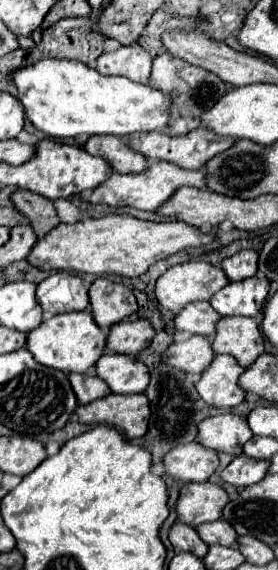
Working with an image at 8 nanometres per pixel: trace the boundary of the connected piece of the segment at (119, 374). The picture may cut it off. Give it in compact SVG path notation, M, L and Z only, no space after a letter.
M102 354L102 358L94 366L96 376L102 378L110 390L112 388L138 388L144 392L150 382L148 368L140 364L136 358L122 356L122 354Z

